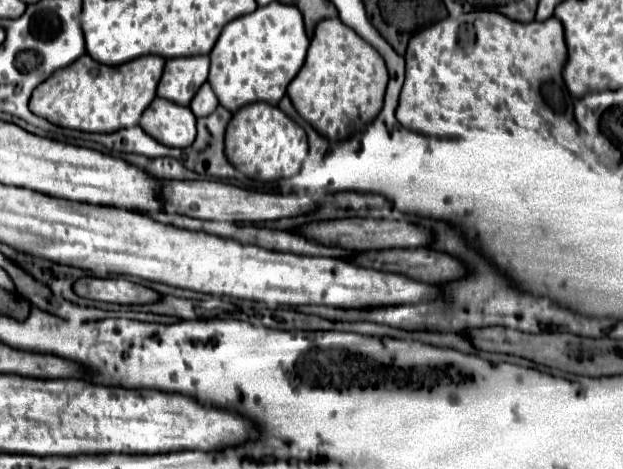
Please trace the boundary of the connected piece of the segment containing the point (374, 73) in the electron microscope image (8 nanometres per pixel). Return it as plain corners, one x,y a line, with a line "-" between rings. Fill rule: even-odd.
323,19
315,27
315,35
311,39
305,65
301,67
301,71
297,73
293,83
289,83
287,95
293,103
293,107
297,109
297,113
319,135
327,137
329,141
345,141
351,135
363,131
379,115
379,111
383,107
385,87
387,87
387,67
385,67
385,61
381,59
381,55
369,43
365,43
353,29
345,27
341,23
341,19

